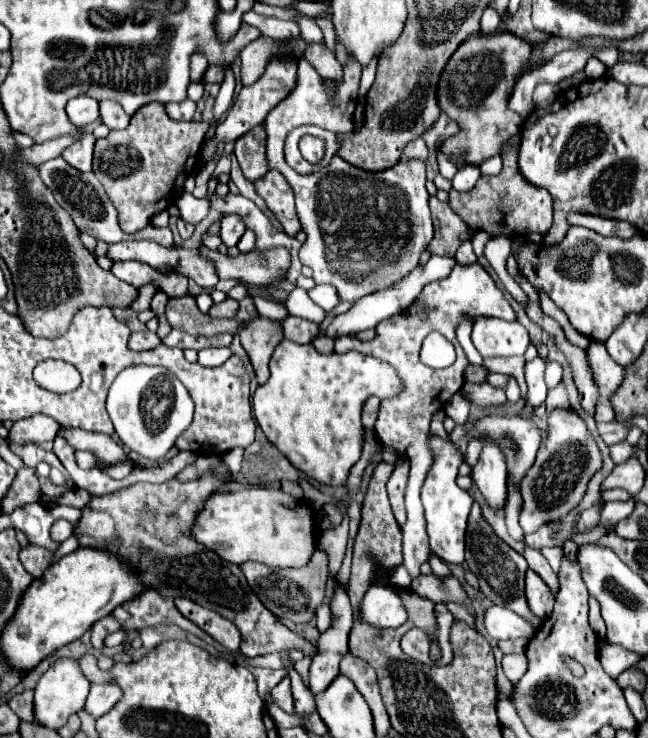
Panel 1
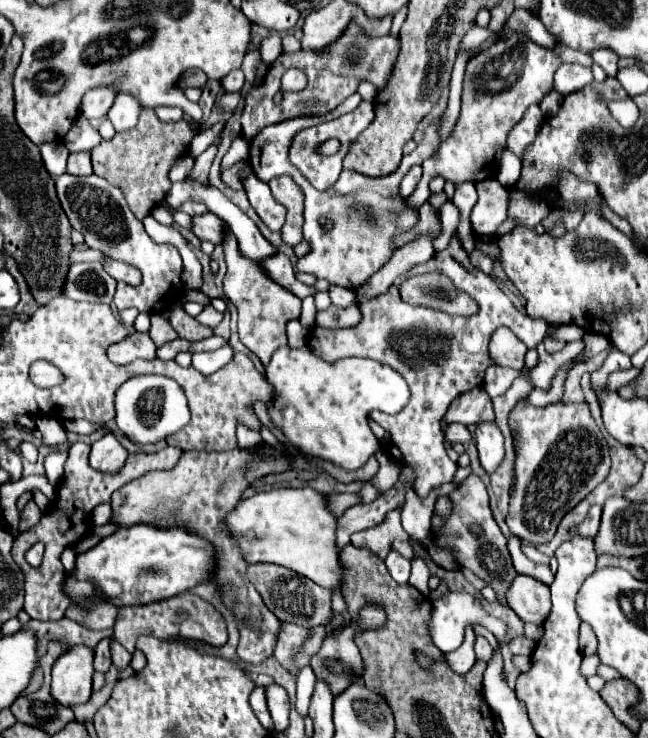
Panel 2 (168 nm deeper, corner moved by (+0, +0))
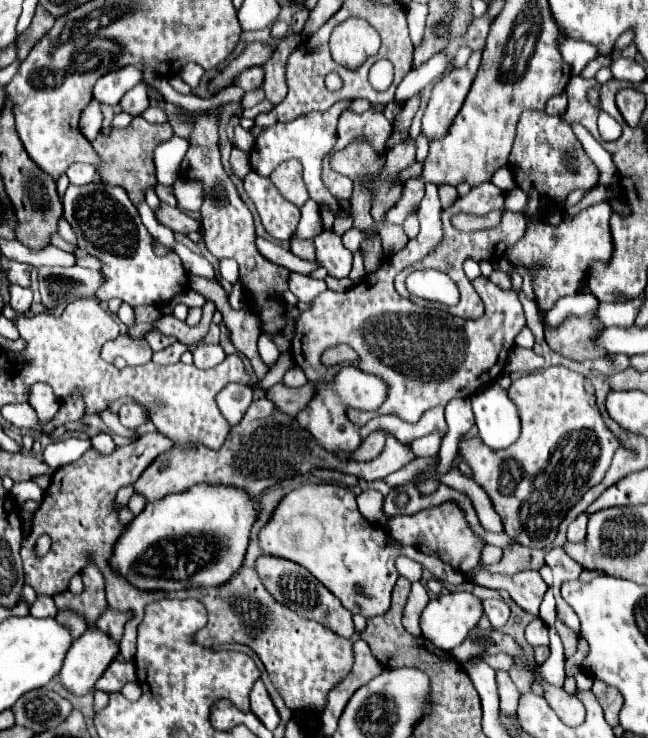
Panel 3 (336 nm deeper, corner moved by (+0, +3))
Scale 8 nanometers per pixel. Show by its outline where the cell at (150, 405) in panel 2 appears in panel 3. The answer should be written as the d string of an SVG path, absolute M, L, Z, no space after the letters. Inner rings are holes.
M126 403L120 407L118 411L118 417L120 417L120 423L128 429L136 429L138 425L146 423L148 421L148 411L144 405L140 403Z

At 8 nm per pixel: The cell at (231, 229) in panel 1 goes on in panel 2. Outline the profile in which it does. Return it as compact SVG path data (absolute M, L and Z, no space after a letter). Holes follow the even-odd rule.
M212 212L202 214L202 216L194 216L194 234L200 240L208 240L212 244L222 244L224 230L228 230L228 224Z

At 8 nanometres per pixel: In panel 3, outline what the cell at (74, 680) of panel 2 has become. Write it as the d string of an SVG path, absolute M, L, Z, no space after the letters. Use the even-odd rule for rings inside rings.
M90 627L72 643L68 655L64 657L60 671L62 685L74 695L90 693L100 675L108 669L108 663L112 663L118 653L120 647L114 639L110 639L98 627Z

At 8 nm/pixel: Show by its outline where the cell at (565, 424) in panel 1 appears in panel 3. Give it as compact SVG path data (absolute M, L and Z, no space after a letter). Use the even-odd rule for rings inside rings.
M548 367L542 373L530 373L516 379L510 387L510 397L518 405L522 417L522 433L510 449L492 451L480 437L458 439L458 455L472 469L472 479L486 491L494 511L500 515L504 533L524 547L546 549L552 545L566 511L574 507L590 487L598 485L604 479L612 455L618 447L618 439L606 427L598 411L596 397L586 393L584 379L584 375L574 373L566 367Z

